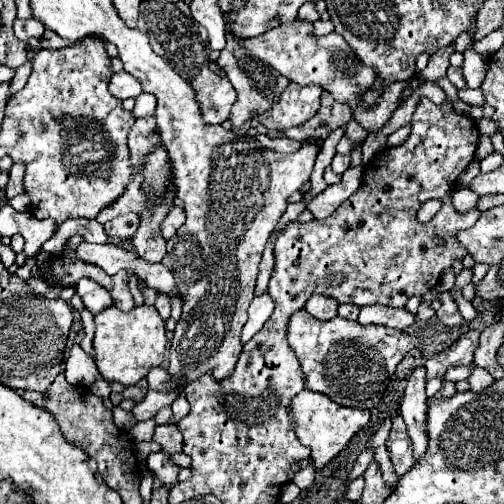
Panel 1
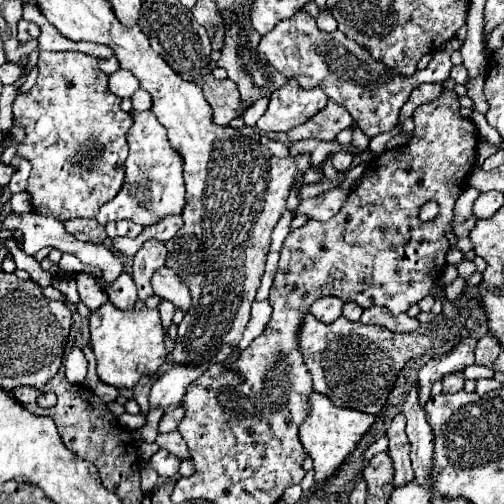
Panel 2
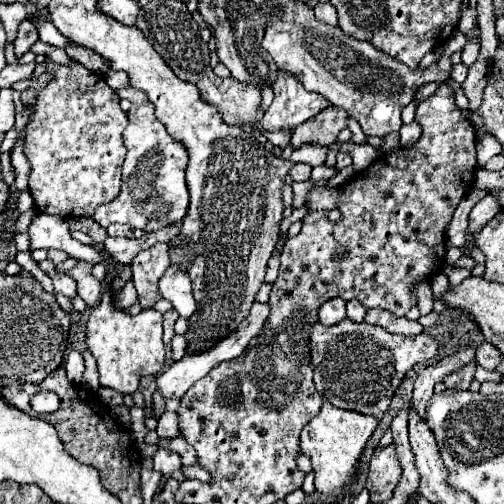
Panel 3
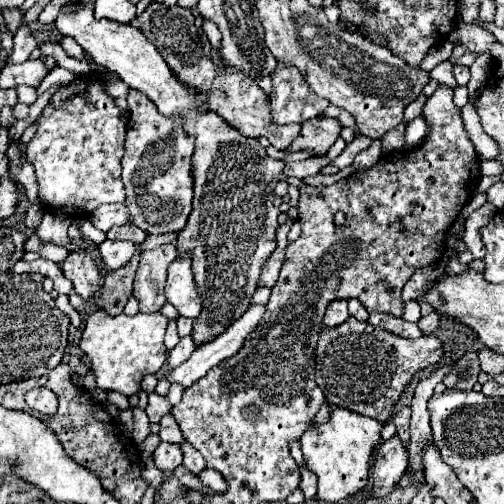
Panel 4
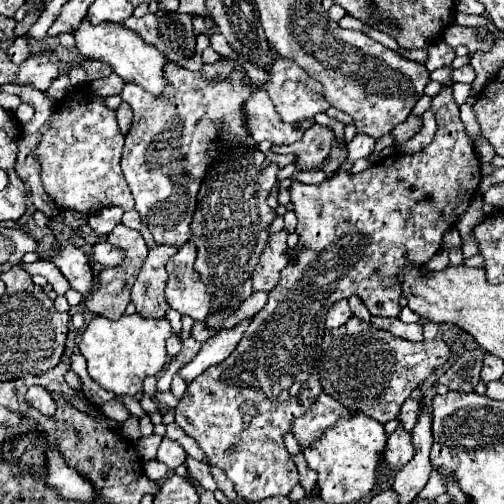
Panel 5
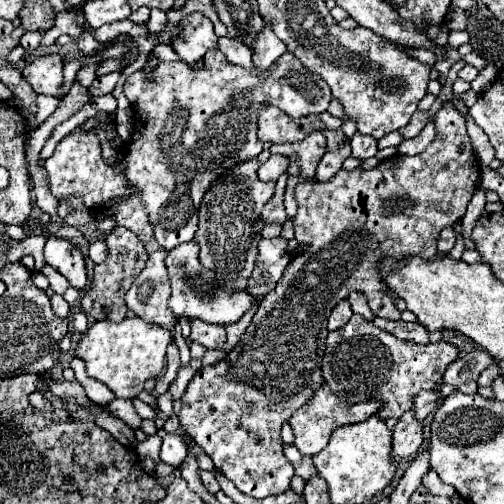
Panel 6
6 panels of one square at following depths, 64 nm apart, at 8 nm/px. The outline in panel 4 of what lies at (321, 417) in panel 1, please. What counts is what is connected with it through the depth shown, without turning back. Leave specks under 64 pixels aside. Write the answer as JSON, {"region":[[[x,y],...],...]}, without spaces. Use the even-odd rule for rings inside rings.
{"region":[[[334,408],[330,422],[308,428],[300,442],[304,452],[306,466],[318,476],[318,498],[326,502],[342,502],[348,496],[360,492],[368,484],[368,470],[374,450],[382,444],[382,424],[360,416],[358,412],[350,412],[344,408]]]}

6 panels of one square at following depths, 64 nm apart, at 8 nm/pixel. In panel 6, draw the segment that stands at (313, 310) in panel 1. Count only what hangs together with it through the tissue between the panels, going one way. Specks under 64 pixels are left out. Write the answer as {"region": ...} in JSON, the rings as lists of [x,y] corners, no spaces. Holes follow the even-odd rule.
{"region":[[[342,300],[328,318],[328,330],[340,330],[350,320],[350,316],[352,316],[352,308],[346,300]]]}

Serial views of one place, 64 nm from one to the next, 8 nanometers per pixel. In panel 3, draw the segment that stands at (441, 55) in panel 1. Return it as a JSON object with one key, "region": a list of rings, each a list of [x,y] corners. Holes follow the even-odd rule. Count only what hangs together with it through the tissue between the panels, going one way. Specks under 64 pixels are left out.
{"region":[[[288,4],[280,8],[280,12],[272,8],[270,16],[264,48],[270,52],[278,68],[294,74],[306,90],[322,94],[332,106],[344,108],[348,116],[358,120],[366,136],[386,136],[390,132],[398,132],[402,126],[400,110],[414,100],[420,86],[428,82],[446,82],[452,68],[450,54],[462,50],[466,44],[464,34],[456,32],[434,66],[426,70],[410,70],[400,60],[372,48],[372,44],[344,34],[338,26],[320,24],[308,4]]]}

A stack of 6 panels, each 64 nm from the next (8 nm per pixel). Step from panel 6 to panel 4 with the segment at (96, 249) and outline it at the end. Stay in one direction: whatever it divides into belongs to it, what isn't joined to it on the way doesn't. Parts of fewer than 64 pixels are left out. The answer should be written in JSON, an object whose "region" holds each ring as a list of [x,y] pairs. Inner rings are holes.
{"region":[[[104,240],[98,246],[100,258],[110,270],[124,266],[132,258],[134,250],[136,250],[136,246],[132,242],[116,242],[116,240]]]}

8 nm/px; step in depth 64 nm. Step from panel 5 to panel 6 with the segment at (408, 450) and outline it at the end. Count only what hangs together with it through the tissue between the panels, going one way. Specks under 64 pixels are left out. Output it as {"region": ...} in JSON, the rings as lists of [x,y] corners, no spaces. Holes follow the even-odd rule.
{"region":[[[404,412],[392,430],[392,454],[394,458],[410,458],[424,444],[424,422],[416,420],[416,414]]]}

